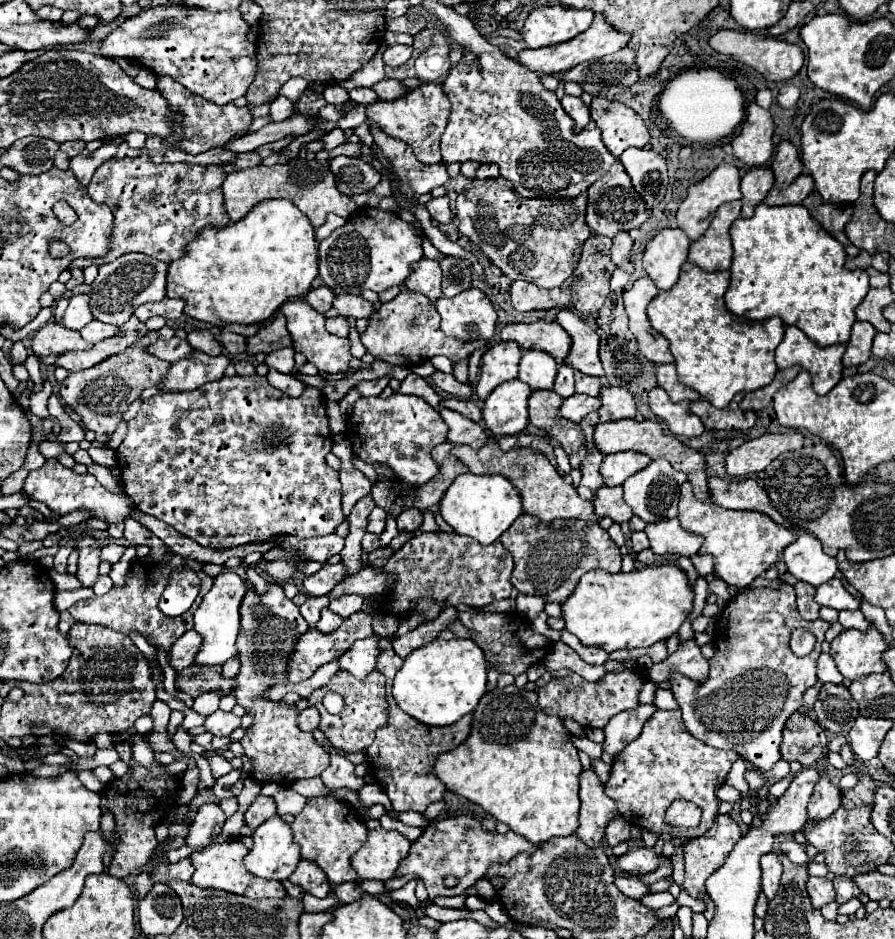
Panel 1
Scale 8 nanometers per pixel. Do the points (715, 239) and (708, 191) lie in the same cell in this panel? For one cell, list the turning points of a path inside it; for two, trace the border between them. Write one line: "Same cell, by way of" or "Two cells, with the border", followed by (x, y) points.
Two cells, with the border (692, 243), (707, 231), (719, 206), (741, 199)

